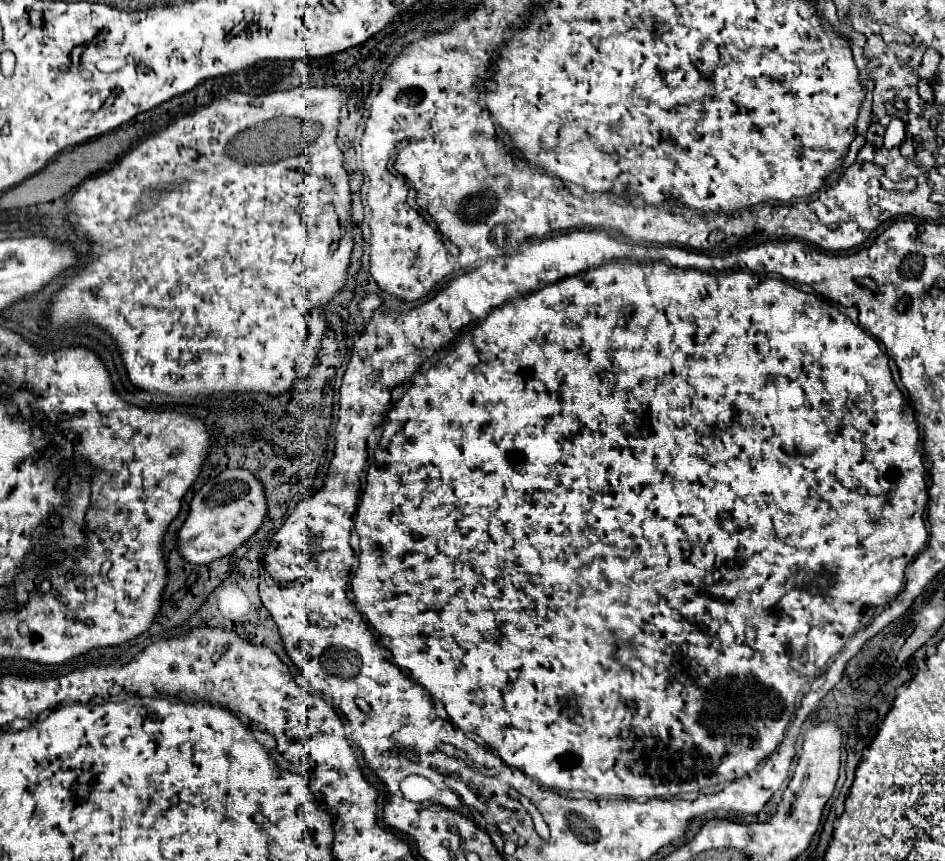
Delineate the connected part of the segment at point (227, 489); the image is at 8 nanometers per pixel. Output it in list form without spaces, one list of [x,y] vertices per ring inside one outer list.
[[[226,469],[210,479],[190,501],[190,513],[178,531],[176,549],[186,563],[208,565],[214,559],[230,555],[248,537],[252,537],[266,515],[266,497],[262,483],[246,469]]]

